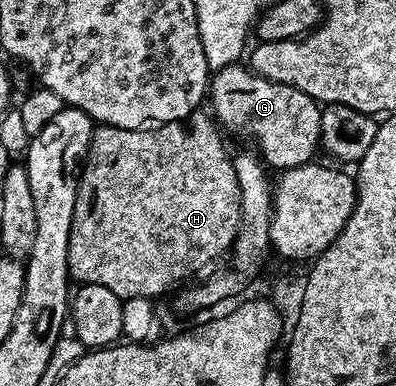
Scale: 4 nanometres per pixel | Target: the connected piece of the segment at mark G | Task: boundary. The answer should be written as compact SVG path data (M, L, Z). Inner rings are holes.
M233 63L215 70L210 77L210 101L215 120L225 130L240 137L253 137L255 148L265 166L276 171L309 164L321 148L321 106L310 95L265 77L257 77L251 68Z

